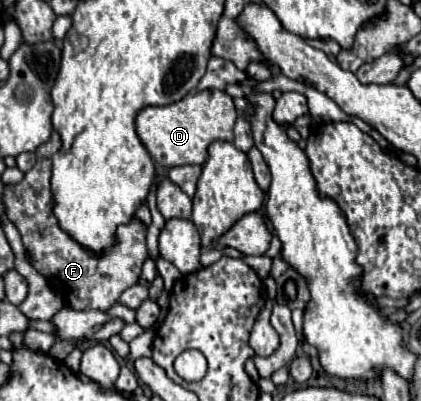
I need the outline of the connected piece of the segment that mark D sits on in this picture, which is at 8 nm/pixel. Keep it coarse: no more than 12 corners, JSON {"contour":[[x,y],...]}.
{"contour":[[224,91],[146,107],[136,133],[158,169],[202,165],[232,141]]}

